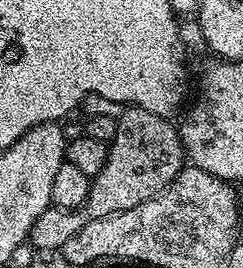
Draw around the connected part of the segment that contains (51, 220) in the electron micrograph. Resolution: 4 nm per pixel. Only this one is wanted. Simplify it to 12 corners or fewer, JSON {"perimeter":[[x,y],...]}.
{"perimeter":[[130,105],[81,207],[51,205],[29,246],[61,252],[90,219],[136,209],[184,166],[169,118]]}

